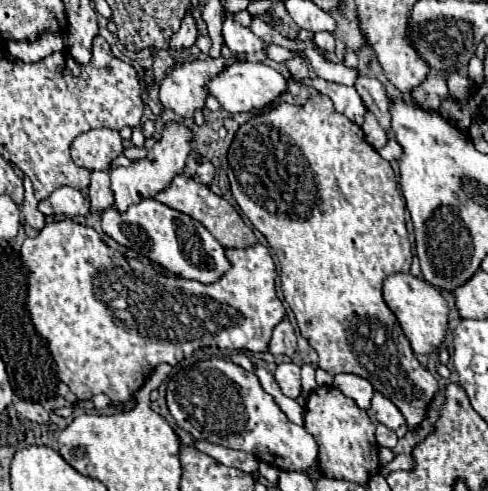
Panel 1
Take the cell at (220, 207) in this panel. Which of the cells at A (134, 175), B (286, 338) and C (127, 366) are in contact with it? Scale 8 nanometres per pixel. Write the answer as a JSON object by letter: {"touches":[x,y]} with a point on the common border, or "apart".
{"A":{"touches":[166,186]},"B":"apart","C":{"touches":[242,247]}}

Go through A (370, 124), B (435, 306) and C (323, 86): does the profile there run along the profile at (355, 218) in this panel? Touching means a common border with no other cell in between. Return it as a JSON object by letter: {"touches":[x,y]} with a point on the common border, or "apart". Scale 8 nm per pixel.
{"A":{"touches":[366,140]},"B":{"touches":[394,313]},"C":{"touches":[339,111]}}

